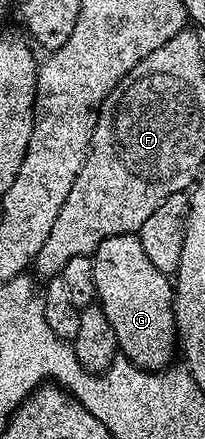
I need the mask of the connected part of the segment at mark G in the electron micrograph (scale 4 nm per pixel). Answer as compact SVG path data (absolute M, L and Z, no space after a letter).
M122 233L121 235L113 235L109 239L105 239L98 245L93 254L93 279L97 283L97 291L95 296L97 303L105 311L105 319L109 319L109 324L113 326L113 331L117 335L117 343L119 344L119 353L126 360L131 361L139 369L150 369L152 371L162 371L172 364L177 357L177 330L175 328L175 291L173 281L170 276L161 271L157 271L157 267L153 267L153 262L149 260L149 255L145 255L145 247L141 247L141 239L133 233Z

